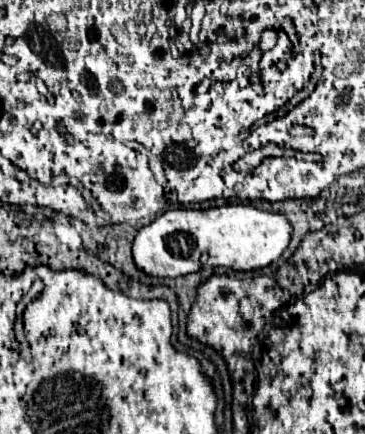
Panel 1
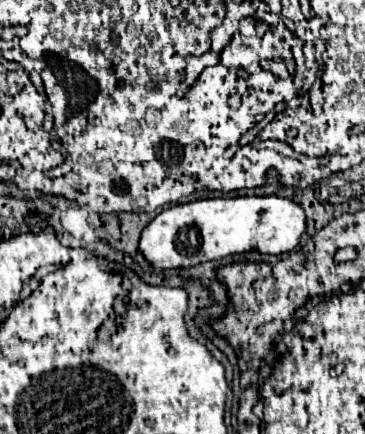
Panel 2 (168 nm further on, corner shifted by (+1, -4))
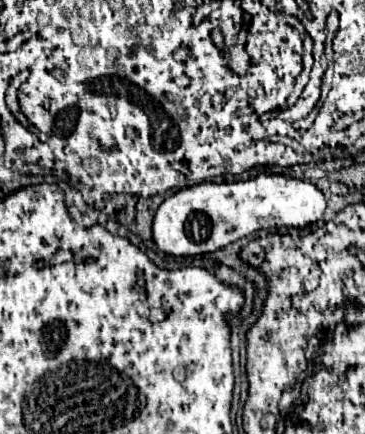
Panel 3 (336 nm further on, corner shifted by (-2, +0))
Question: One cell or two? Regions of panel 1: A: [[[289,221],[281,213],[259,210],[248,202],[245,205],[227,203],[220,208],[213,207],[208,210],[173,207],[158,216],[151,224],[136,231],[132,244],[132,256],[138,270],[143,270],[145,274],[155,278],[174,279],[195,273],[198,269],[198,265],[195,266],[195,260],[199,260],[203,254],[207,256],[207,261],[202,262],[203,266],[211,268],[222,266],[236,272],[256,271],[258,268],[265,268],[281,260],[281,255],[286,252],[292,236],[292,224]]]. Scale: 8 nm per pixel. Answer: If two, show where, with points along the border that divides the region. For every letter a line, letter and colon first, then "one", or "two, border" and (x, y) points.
A: one

